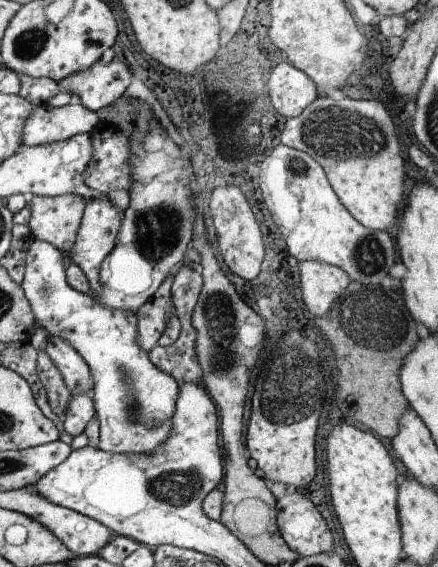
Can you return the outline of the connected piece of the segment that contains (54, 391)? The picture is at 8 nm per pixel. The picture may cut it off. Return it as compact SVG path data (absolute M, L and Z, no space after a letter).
M39 351L37 356L37 374L41 384L45 388L48 397L49 407L52 408L61 421L67 417L68 403L71 401L71 394L65 384L61 371L57 370L56 363L49 358L47 351Z

